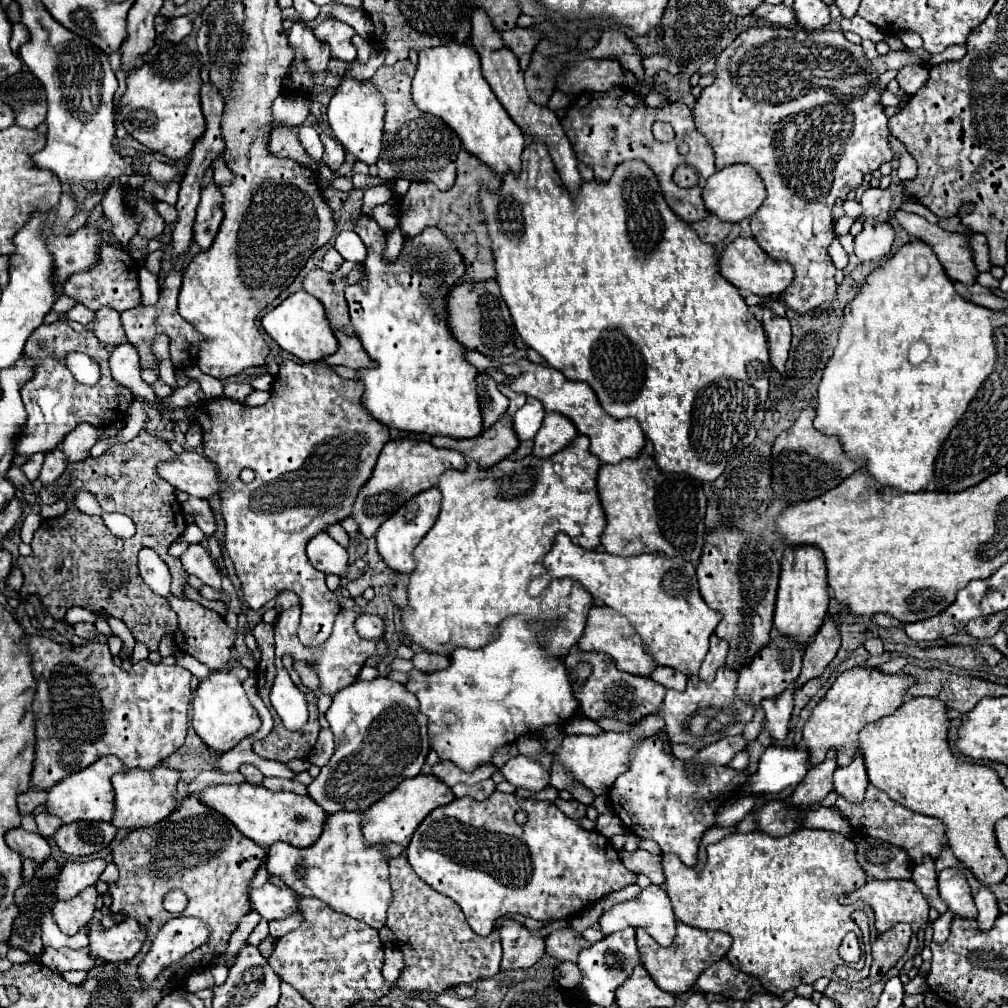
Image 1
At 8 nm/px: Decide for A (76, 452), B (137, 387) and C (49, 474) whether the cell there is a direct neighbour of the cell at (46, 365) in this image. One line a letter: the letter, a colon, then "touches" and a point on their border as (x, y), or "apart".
A: touches (76, 426)
B: touches (116, 380)
C: touches (52, 449)

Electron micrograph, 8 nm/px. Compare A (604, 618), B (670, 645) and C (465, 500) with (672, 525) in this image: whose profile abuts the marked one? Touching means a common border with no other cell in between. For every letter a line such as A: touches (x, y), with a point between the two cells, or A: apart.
A: apart
B: touches (651, 552)
C: touches (601, 504)

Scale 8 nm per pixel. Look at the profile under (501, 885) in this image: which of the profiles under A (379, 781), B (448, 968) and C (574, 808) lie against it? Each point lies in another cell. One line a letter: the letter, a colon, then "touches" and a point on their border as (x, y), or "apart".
A: apart
B: touches (446, 896)
C: touches (564, 813)

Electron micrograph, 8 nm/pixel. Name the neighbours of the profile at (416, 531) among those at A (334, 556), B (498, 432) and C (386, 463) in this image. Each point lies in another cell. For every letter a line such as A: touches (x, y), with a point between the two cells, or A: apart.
A: apart
B: apart
C: touches (400, 507)

